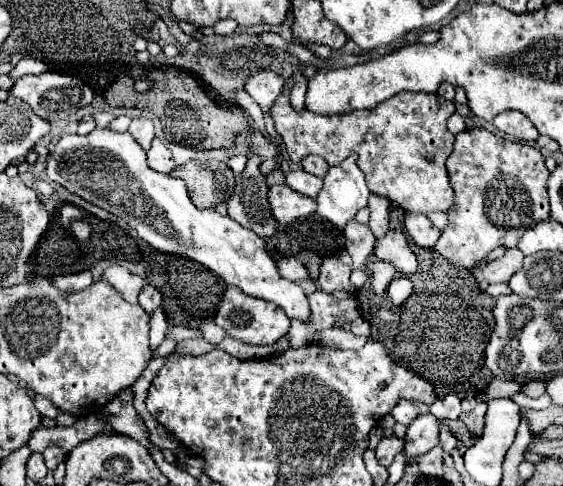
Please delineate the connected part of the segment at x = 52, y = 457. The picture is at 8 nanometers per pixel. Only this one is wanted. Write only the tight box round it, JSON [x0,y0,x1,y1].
[42,447,68,469]

